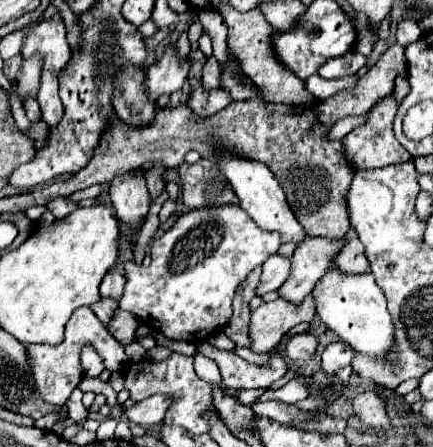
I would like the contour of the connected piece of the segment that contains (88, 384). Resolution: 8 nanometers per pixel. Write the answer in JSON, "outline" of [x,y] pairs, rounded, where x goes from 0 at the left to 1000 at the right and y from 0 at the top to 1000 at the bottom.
{"outline":[[[194,841],[194,846],[189,846],[189,855],[180,859],[180,868],[185,868],[189,877],[240,881],[240,886],[245,886],[245,895],[249,895],[249,908],[254,908],[254,913],[277,913],[282,922],[291,917],[291,913],[286,913],[282,904],[273,904],[273,895],[268,895],[273,877],[268,877],[268,872],[259,872],[259,864],[254,864],[249,855],[240,855],[240,850],[231,850],[231,846],[203,846],[203,841]]]}

